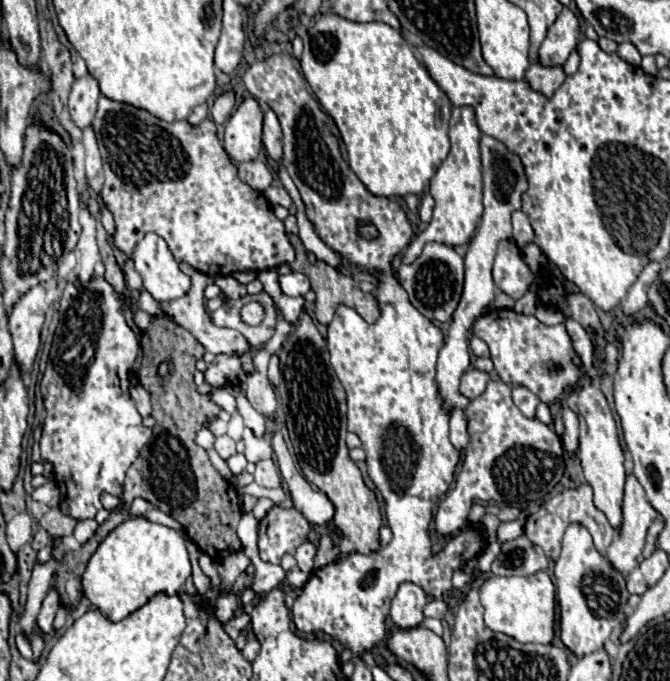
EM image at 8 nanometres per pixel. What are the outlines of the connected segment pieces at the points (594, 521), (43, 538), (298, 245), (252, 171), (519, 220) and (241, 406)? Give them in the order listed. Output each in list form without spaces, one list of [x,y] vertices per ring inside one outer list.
[[[581,484],[577,488],[569,488],[569,490],[563,490],[561,494],[553,496],[551,500],[547,500],[537,512],[529,514],[527,516],[527,522],[525,522],[525,536],[537,544],[539,548],[543,548],[543,552],[551,558],[551,560],[557,560],[557,556],[561,554],[561,540],[563,540],[563,534],[565,534],[565,528],[569,524],[581,524],[589,530],[591,538],[593,538],[593,544],[595,548],[603,554],[605,548],[609,548],[609,544],[613,542],[613,536],[615,536],[615,530],[611,528],[611,524],[607,522],[605,514],[599,512],[595,506],[593,506],[593,500],[591,500],[591,486],[589,484]]]
[[[39,528],[37,532],[35,532],[35,536],[33,536],[33,550],[41,550],[43,546],[49,546],[51,544],[51,536],[49,536],[49,532],[45,530],[45,528]]]
[[[289,234],[289,240],[291,240],[291,244],[293,244],[295,252],[297,252],[297,258],[295,258],[295,262],[293,262],[293,264],[289,264],[289,268],[291,268],[293,272],[303,272],[303,274],[307,274],[307,278],[311,280],[311,290],[317,294],[317,298],[315,298],[315,316],[317,316],[317,320],[319,320],[321,324],[325,324],[325,326],[327,326],[327,324],[331,322],[331,318],[333,318],[333,314],[335,314],[337,304],[347,304],[347,306],[355,308],[355,310],[361,314],[361,318],[365,318],[365,322],[369,322],[369,324],[373,324],[373,322],[381,316],[381,310],[379,310],[377,298],[375,298],[373,294],[363,292],[357,284],[351,284],[351,276],[345,276],[345,274],[337,272],[335,268],[327,266],[325,262],[309,264],[301,238],[299,238],[299,236]]]
[[[251,160],[251,162],[241,162],[237,164],[237,172],[239,172],[239,180],[249,184],[253,190],[263,192],[269,188],[273,176],[269,172],[269,166],[261,160]]]
[[[523,212],[513,214],[513,242],[521,248],[523,244],[533,240],[533,228],[529,224],[529,218]]]
[[[239,398],[239,402],[237,402],[237,412],[241,414],[245,426],[253,432],[253,436],[263,438],[263,434],[265,434],[265,420],[263,420],[263,416],[261,416],[245,398]]]

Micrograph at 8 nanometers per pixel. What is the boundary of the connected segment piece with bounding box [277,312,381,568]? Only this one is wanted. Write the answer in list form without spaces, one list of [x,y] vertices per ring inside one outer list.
[[[305,312],[301,314],[297,328],[287,336],[277,356],[281,360],[281,376],[283,376],[283,388],[277,388],[279,402],[287,418],[287,430],[299,466],[303,470],[303,476],[321,492],[325,492],[335,506],[335,516],[319,536],[315,568],[321,568],[337,560],[339,554],[377,552],[381,548],[379,504],[375,500],[375,494],[365,486],[361,470],[349,458],[349,448],[345,444],[345,436],[347,436],[345,390],[329,364],[327,342],[315,328],[309,314]]]

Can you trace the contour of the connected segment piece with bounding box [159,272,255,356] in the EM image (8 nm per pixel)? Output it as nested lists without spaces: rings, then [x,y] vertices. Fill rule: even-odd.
[[[195,272],[191,276],[191,290],[179,298],[179,300],[171,300],[171,302],[159,302],[159,310],[163,314],[167,314],[171,320],[175,320],[179,326],[187,328],[209,352],[213,354],[229,354],[229,356],[243,356],[245,352],[255,350],[249,340],[245,340],[245,336],[241,336],[237,330],[231,328],[219,328],[209,320],[209,314],[205,310],[205,298],[203,298],[203,290],[207,284],[213,284],[211,276],[205,276],[203,272]]]

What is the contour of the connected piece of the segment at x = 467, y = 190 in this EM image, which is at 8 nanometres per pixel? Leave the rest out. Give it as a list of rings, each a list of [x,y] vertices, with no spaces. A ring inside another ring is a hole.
[[[455,106],[449,122],[449,138],[451,138],[451,152],[431,178],[431,196],[435,198],[435,210],[433,210],[433,220],[409,244],[407,252],[401,258],[401,264],[411,264],[417,260],[426,242],[443,242],[447,246],[461,246],[467,244],[477,228],[477,222],[481,220],[483,214],[483,204],[481,204],[481,157],[479,136],[481,130],[475,120],[475,112],[471,106]]]

